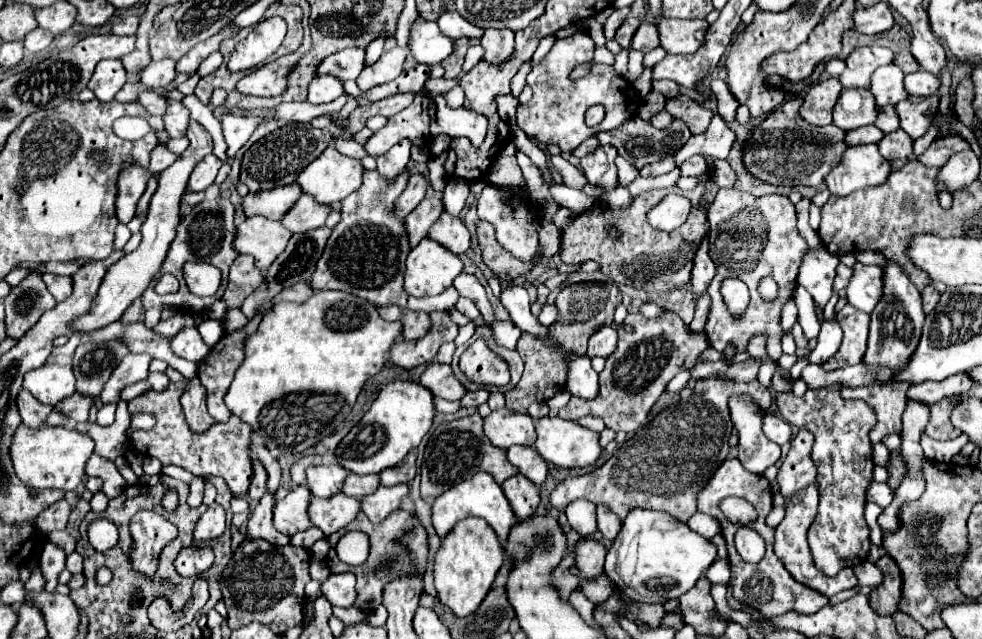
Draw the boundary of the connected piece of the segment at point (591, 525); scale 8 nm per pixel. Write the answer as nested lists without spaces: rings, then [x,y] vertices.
[[[575,500],[565,508],[567,522],[581,538],[587,538],[597,532],[597,518],[595,518],[595,504],[587,500]]]

